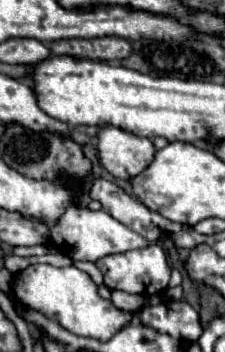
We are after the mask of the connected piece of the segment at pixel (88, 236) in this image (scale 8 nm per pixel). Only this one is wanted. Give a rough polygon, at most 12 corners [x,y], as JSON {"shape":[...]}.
{"shape":[[66,208],[52,242],[72,260],[150,244],[104,210]]}

